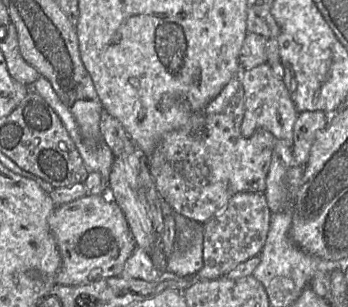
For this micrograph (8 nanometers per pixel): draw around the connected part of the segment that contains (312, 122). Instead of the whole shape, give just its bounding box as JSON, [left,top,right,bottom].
[292,111,330,166]

